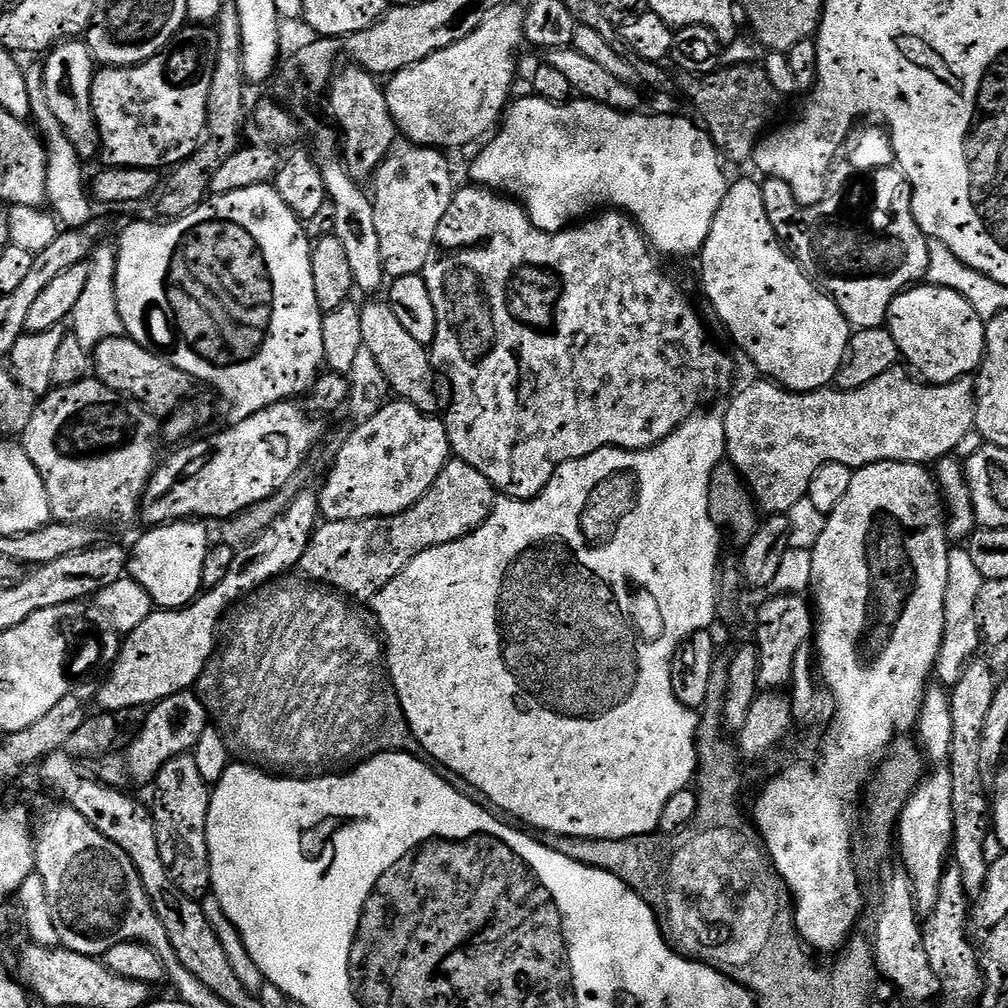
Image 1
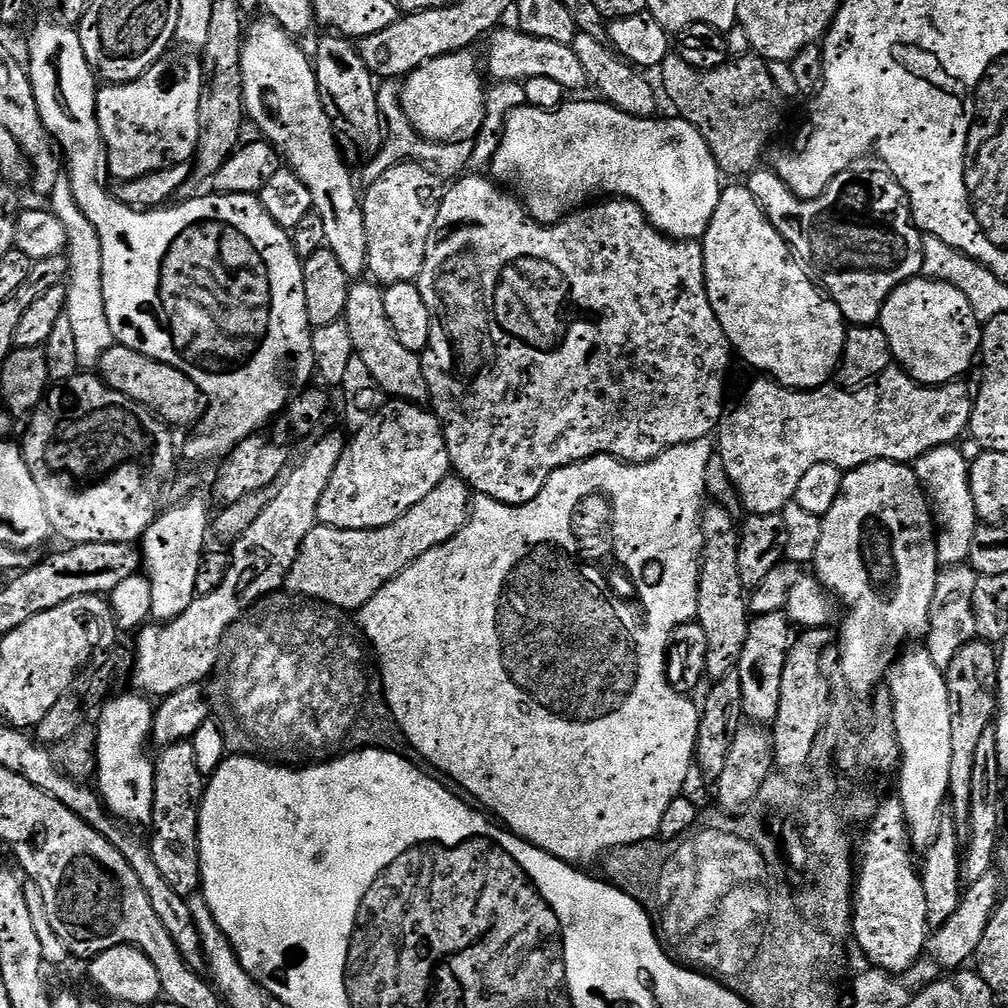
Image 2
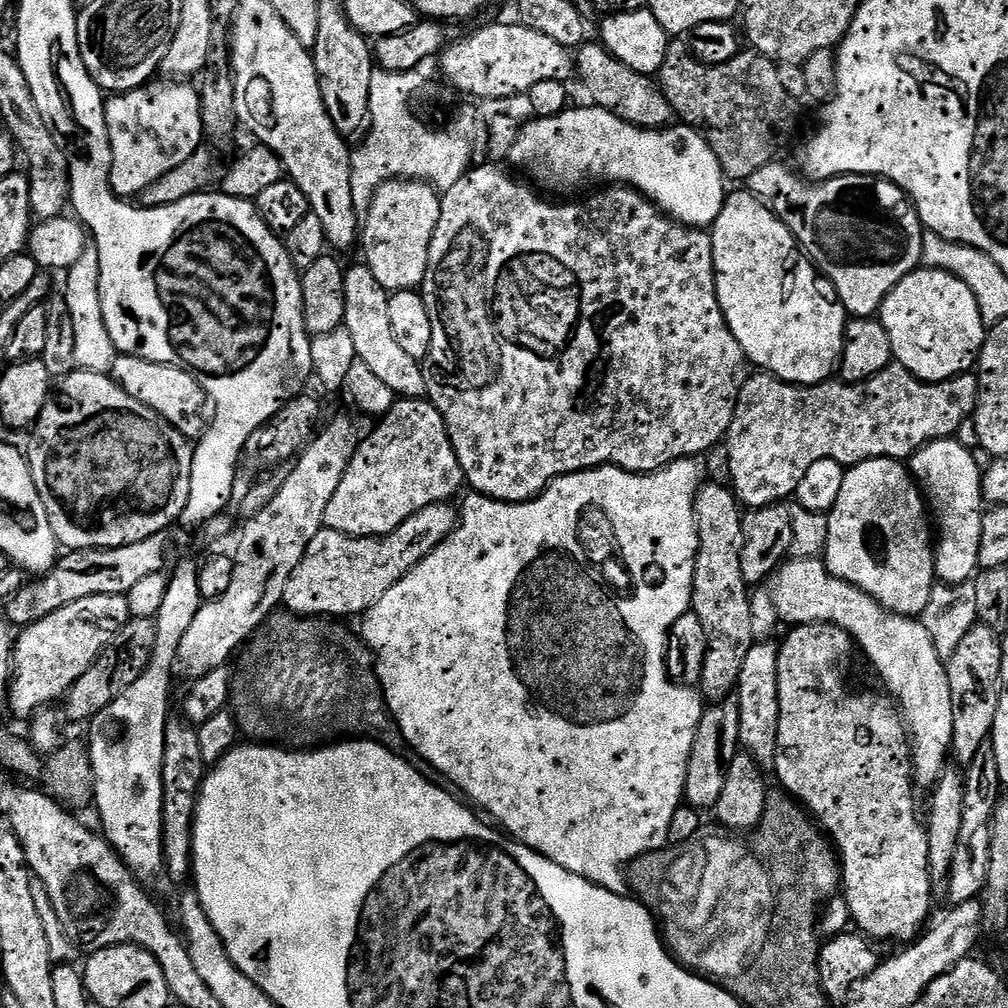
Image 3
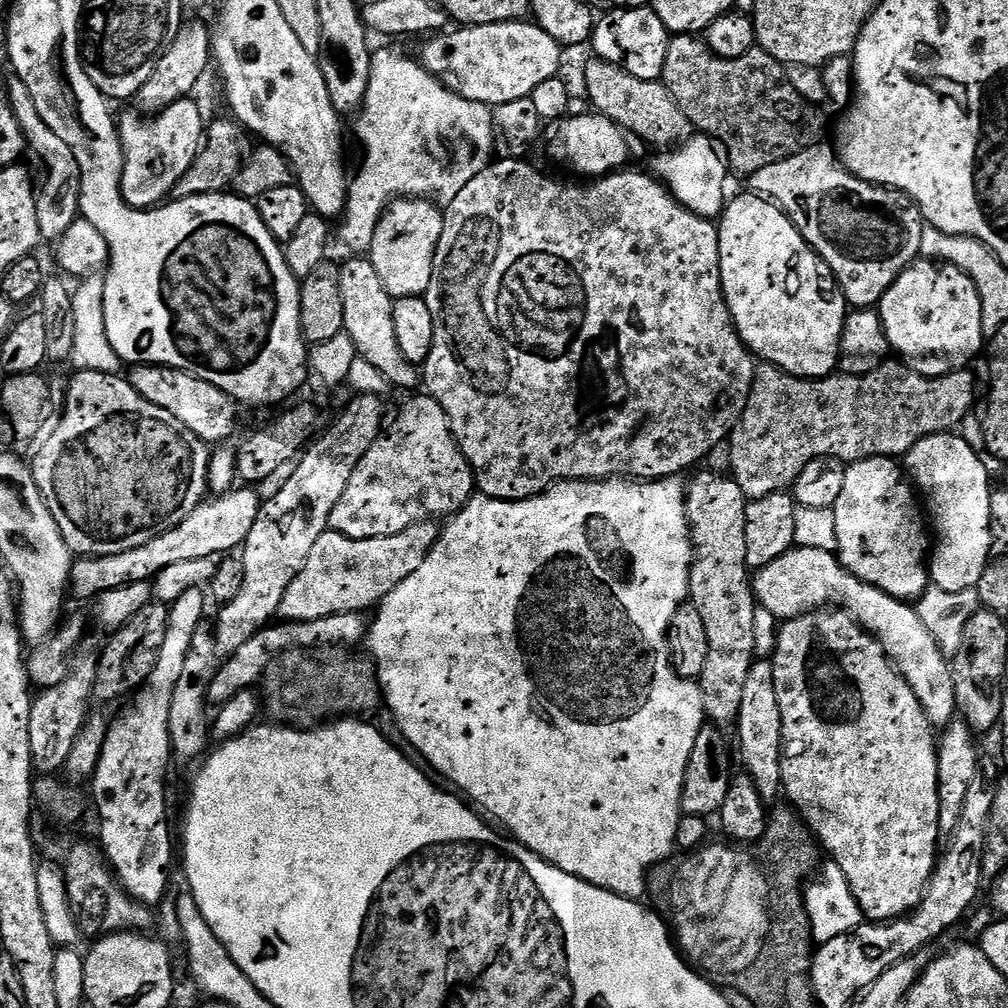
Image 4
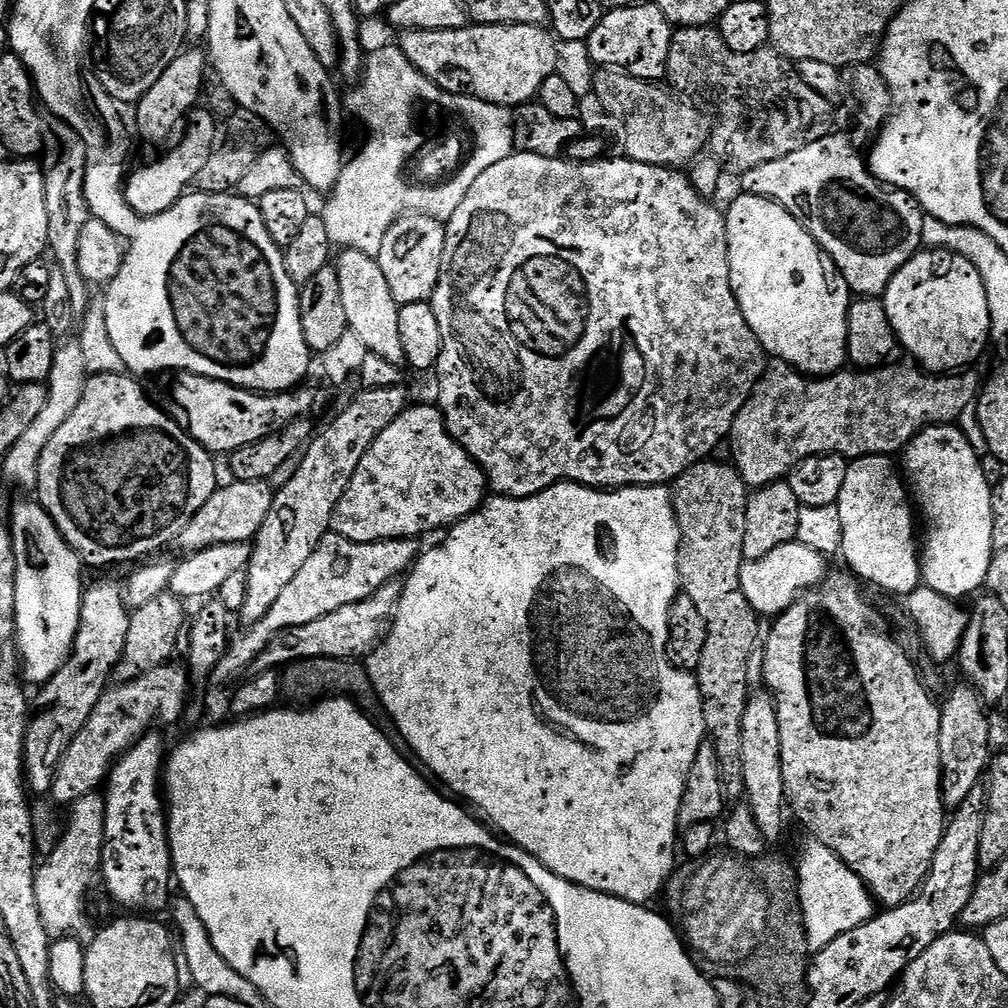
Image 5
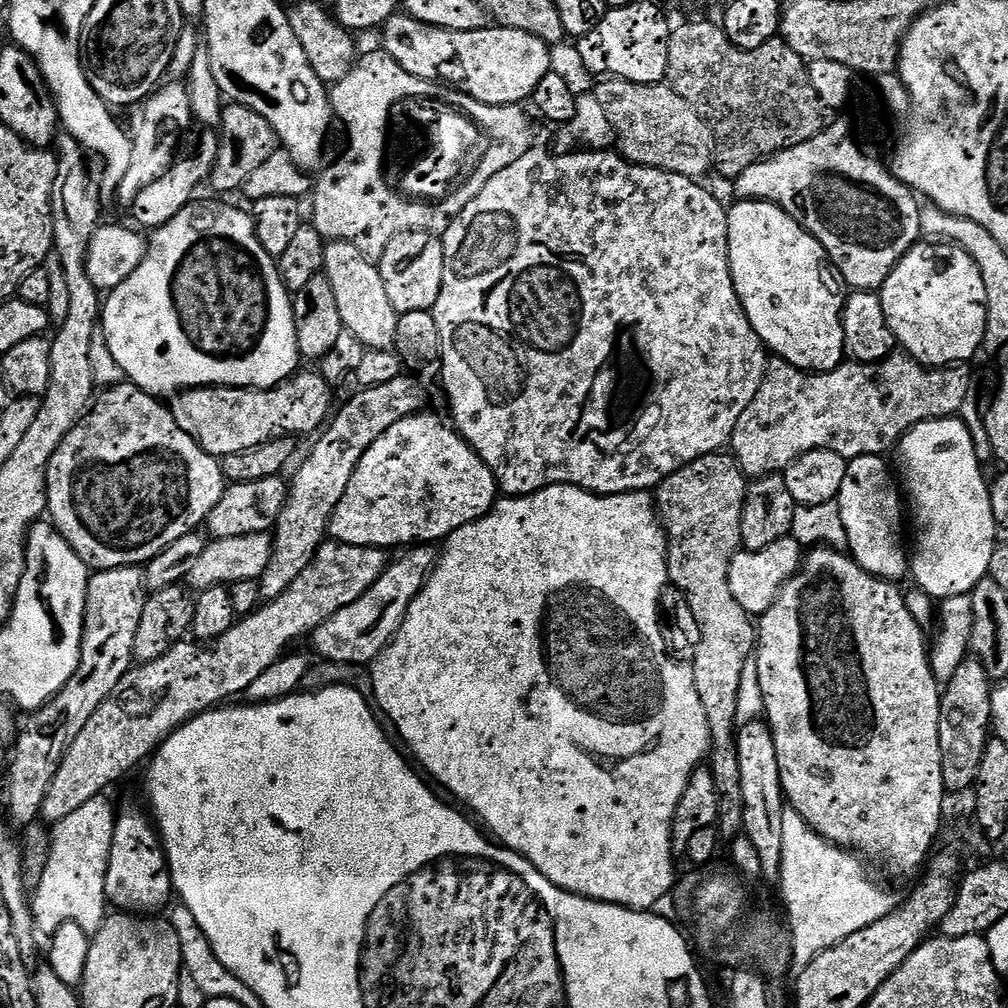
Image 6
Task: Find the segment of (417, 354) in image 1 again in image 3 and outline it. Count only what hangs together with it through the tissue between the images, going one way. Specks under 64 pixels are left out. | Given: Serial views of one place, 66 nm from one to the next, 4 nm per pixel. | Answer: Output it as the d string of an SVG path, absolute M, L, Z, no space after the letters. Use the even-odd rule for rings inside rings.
M359 262L349 267L344 274L344 293L346 294L346 314L344 326L354 337L356 359L369 367L382 382L389 387L392 394L400 398L418 400L427 397L428 378L421 361L410 358L402 346L398 346L398 338L394 338L394 330L390 326L389 293L374 278L367 263Z

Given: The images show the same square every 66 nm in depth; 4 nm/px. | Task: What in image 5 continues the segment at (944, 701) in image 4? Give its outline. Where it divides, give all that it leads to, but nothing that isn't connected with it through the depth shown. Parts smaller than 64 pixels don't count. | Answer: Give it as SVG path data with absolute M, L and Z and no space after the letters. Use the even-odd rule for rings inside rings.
M795 542L778 546L778 550L770 550L766 558L745 562L740 567L742 594L746 594L746 602L750 602L750 606L761 617L775 618L783 614L799 598L800 593L824 581L824 564L826 557L810 550L810 546L802 546Z

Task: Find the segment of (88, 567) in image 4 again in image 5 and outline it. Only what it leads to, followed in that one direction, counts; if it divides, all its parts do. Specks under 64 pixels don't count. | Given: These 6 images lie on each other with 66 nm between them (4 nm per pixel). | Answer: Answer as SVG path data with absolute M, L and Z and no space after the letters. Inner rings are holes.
M259 480L258 482L228 482L228 485L217 487L214 494L210 494L210 499L206 501L206 506L202 506L202 510L198 510L198 514L194 514L194 518L190 518L190 522L186 526L186 530L182 530L182 534L178 537L178 544L185 549L185 553L201 552L210 546L222 546L223 544L246 544L255 541L258 530L262 530L262 522L266 522L266 514L270 514L270 506L272 505L272 497L274 488L271 483Z

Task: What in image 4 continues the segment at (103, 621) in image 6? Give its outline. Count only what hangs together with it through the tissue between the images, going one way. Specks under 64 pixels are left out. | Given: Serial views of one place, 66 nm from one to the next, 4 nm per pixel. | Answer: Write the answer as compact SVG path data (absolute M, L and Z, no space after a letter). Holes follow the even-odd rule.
M75 661L68 677L52 688L45 688L32 701L30 710L30 754L33 769L40 776L59 773L70 758L70 750L89 719L88 700L93 699L92 687L96 681L97 661Z

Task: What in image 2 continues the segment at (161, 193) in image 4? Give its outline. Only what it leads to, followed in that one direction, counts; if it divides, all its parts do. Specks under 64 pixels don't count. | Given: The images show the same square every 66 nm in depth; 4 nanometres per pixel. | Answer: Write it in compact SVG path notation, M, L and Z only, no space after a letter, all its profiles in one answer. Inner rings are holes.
M195 51L183 53L184 64L157 62L148 67L137 80L125 84L105 83L96 93L96 117L104 146L108 153L107 171L123 182L142 178L154 170L187 164L195 157L199 146L198 108L204 86L201 57Z

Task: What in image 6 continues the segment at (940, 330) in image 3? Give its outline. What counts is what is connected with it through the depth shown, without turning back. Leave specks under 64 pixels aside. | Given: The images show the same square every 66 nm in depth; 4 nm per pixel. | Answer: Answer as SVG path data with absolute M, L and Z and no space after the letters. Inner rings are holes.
M917 242L909 252L904 255L894 266L894 270L890 274L890 278L886 278L886 282L878 290L880 301L882 302L882 310L886 310L886 322L890 322L890 330L894 334L897 345L908 355L915 358L919 364L926 364L929 368L947 368L949 366L960 366L965 362L972 362L976 356L976 351L984 348L984 335L986 334L987 322L987 302L986 302L986 282L982 282L982 274L978 270L978 266L974 262L974 258L970 258L970 254L966 254L966 250L962 250L957 244L946 244L943 242Z

